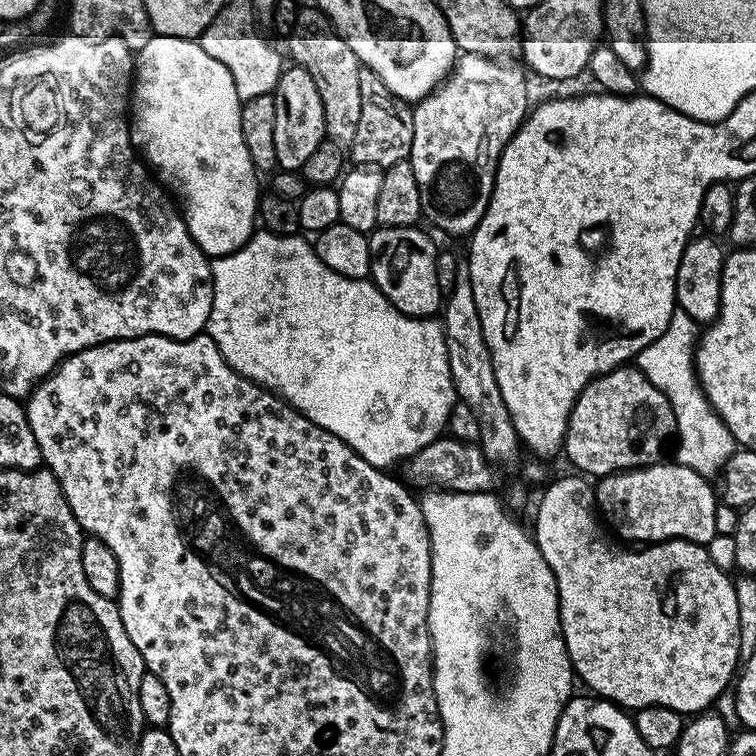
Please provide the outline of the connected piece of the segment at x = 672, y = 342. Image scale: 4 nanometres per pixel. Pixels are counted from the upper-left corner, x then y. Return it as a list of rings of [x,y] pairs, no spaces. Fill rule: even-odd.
[[[681,308],[672,311],[670,322],[650,346],[642,349],[634,357],[635,367],[654,387],[662,390],[674,410],[676,419],[676,439],[678,448],[675,461],[694,470],[707,480],[715,479],[730,457],[738,450],[736,439],[730,433],[729,427],[712,409],[712,404],[705,398],[700,381],[696,376],[695,345],[698,326],[694,320]]]

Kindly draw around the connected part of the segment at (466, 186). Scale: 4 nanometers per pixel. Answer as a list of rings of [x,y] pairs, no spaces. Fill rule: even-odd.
[[[469,52],[457,55],[452,73],[427,98],[415,101],[412,108],[414,142],[407,159],[414,166],[414,178],[418,178],[422,216],[452,236],[467,237],[478,226],[482,214],[486,214],[496,177],[496,163],[530,111],[525,69],[511,68],[508,64],[511,63]]]

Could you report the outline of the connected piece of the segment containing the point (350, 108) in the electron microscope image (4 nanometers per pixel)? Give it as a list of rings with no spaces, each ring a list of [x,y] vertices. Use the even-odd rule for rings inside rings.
[[[315,6],[301,7],[294,22],[293,30],[286,36],[288,52],[292,55],[291,63],[302,67],[310,78],[314,78],[314,86],[318,86],[318,98],[322,98],[324,111],[324,135],[331,143],[341,146],[350,146],[354,142],[354,134],[358,130],[358,118],[362,118],[362,86],[360,85],[360,59],[346,46],[340,33],[333,28],[331,22],[325,18],[324,13]]]

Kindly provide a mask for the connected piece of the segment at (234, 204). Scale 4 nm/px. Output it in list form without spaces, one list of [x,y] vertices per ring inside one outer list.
[[[153,34],[150,42],[135,53],[128,126],[132,146],[178,201],[193,242],[209,258],[225,256],[241,248],[252,237],[258,220],[258,171],[242,136],[241,105],[230,70],[207,54],[199,41]]]

